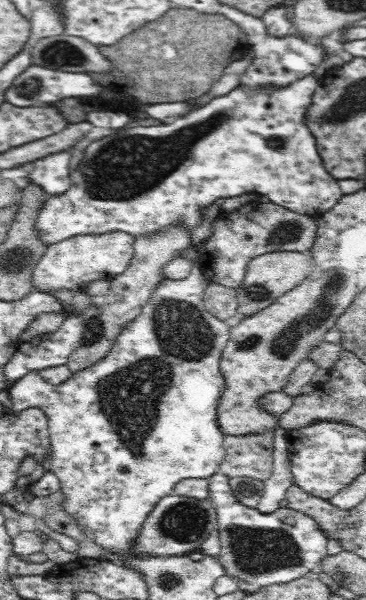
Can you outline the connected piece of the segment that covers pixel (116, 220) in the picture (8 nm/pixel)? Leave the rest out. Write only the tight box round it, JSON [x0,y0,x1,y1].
[33,73,344,247]

